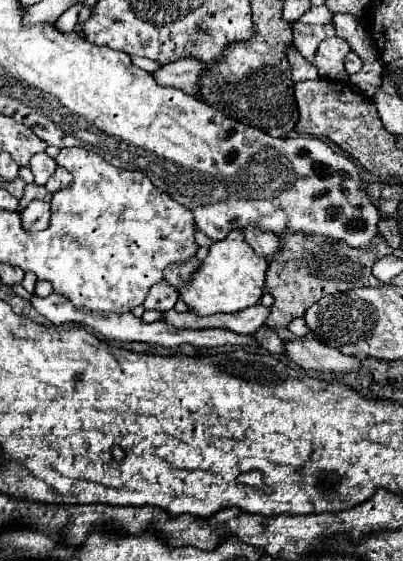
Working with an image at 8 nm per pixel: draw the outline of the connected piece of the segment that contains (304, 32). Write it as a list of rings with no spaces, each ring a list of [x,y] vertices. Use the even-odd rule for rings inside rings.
[[[294,21],[292,31],[294,31],[294,43],[300,49],[302,57],[308,63],[312,63],[320,41],[332,37],[332,23],[328,23],[328,25],[306,25],[302,21]]]

